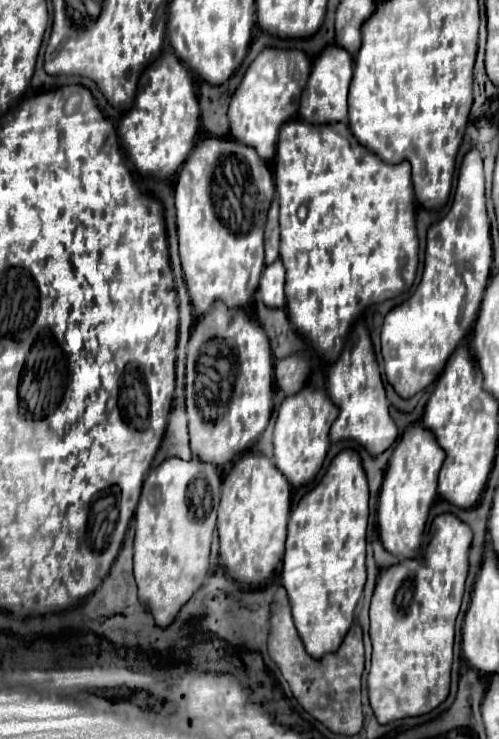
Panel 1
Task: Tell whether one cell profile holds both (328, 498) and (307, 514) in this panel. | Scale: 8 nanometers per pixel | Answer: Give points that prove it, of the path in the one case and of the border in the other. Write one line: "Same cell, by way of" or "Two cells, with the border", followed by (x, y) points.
Same cell, by way of (321, 512)

